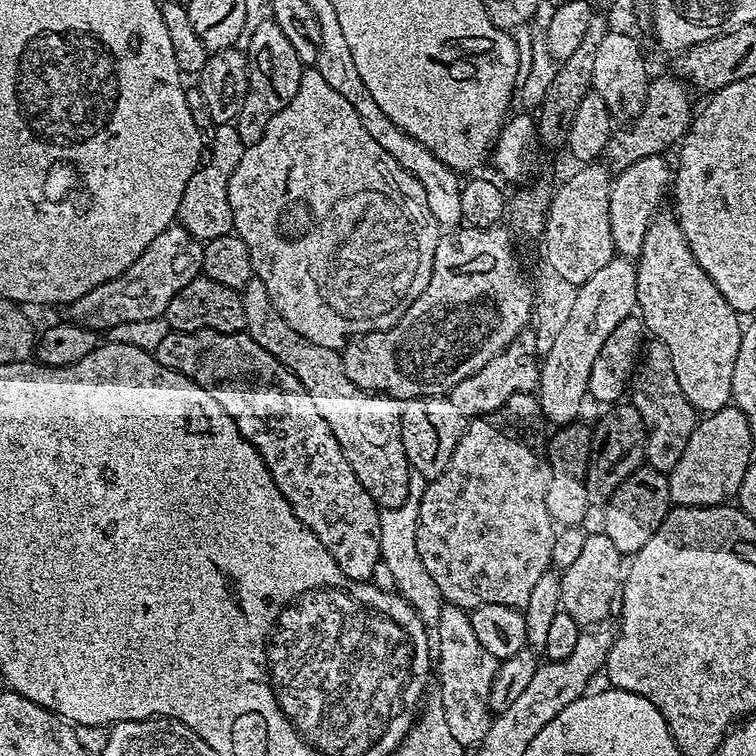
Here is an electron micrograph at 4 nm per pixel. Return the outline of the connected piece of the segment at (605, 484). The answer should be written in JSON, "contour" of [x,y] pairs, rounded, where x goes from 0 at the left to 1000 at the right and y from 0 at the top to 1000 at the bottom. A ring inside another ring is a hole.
{"contour":[[[827,542],[796,552],[790,558],[788,567],[782,567],[778,578],[775,632],[770,638],[774,668],[792,673],[802,671],[804,660],[823,643],[823,638],[851,618],[853,618],[852,569],[840,546]]]}

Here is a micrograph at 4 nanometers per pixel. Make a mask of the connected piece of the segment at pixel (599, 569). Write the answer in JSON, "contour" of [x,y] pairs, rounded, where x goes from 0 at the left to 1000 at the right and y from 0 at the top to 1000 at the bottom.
{"contour":[[[774,709],[765,738],[738,765],[741,778],[734,782],[739,813],[746,815],[770,844],[788,839],[804,829],[812,820],[816,806],[817,775],[823,755],[823,735],[808,716],[792,709]]]}

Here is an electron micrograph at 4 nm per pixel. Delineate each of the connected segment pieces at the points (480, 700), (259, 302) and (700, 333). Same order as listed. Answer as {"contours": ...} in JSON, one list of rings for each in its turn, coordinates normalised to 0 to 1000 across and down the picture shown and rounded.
{"contours":[[[[591,786],[579,788],[569,835],[571,835],[571,878],[577,882],[574,907],[579,913],[585,950],[603,979],[623,980],[638,963],[635,937],[638,942],[643,931],[640,911],[651,898],[653,870],[642,860],[638,849],[627,844],[619,804],[599,788]]],[[[328,365],[325,373],[315,380],[320,389],[321,433],[336,442],[347,458],[357,458],[372,479],[405,505],[405,516],[410,516],[410,526],[415,526],[415,537],[421,537],[421,548],[426,548],[437,574],[442,574],[476,636],[485,640],[504,663],[529,657],[534,648],[537,599],[525,541],[507,524],[474,516],[474,511],[460,505],[448,488],[443,459],[399,442],[399,437],[389,437],[389,431],[384,431],[362,405],[357,405],[357,394],[339,365]]],[[[874,257],[868,261],[860,288],[854,294],[854,310],[849,310],[847,339],[839,347],[839,369],[840,411],[851,425],[851,433],[860,440],[861,448],[864,444],[868,448],[864,451],[884,466],[886,479],[892,484],[892,495],[897,500],[897,511],[902,511],[902,521],[907,521],[910,530],[926,548],[947,545],[967,536],[971,478],[976,474],[984,434],[981,427],[979,429],[980,419],[966,405],[966,399],[960,399],[955,384],[950,384],[934,357],[923,352],[923,341],[918,341],[907,310],[899,292],[894,290],[893,258]]]]}

